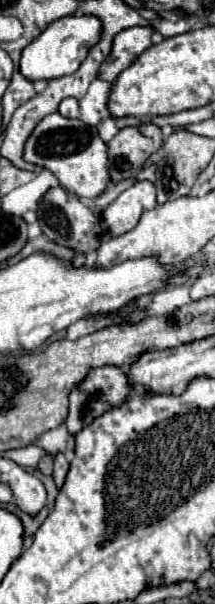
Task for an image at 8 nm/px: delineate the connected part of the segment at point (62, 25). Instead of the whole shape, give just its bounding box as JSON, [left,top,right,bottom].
[20,16,102,80]

